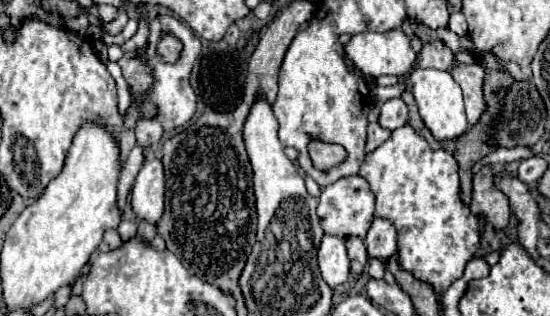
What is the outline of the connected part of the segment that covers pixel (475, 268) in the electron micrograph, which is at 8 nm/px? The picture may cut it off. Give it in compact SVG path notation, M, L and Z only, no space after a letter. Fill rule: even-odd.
M484 258L470 260L470 262L468 262L468 270L464 272L462 280L464 280L464 282L470 282L470 280L474 280L474 278L486 276L486 274L488 274L488 268L490 268L490 266L484 262Z

